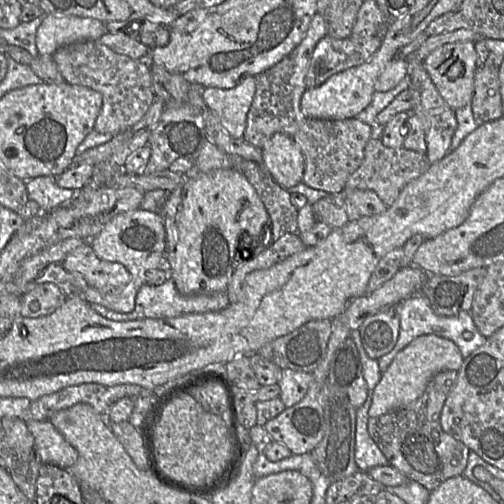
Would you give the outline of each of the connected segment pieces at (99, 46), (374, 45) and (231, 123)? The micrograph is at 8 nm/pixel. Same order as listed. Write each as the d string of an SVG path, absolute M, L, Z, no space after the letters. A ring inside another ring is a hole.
M99 40L77 41L57 49L52 55L65 82L82 85L102 94L102 106L94 129L117 135L137 123L155 100L151 64L147 59L132 59L118 54Z
M330 35L316 45L305 77L307 88L315 88L331 76L362 65L379 49L381 35L370 38L336 39Z
M249 76L240 82L236 87L223 89L217 87L208 87L202 94L203 100L211 113L219 119L222 127L233 138L242 138L246 128L247 113L256 89L256 76Z

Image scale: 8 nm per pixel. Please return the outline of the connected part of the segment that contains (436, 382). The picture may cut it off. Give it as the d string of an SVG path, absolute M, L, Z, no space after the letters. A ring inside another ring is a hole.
M455 370L437 373L413 403L378 417L369 417L367 423L368 433L386 457L388 465L429 491L451 477L462 476L471 452L462 441L444 431L440 422L443 405L457 376L458 371Z

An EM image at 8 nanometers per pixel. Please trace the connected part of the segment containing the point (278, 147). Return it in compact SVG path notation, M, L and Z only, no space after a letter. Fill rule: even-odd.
M274 134L262 147L262 163L281 187L290 189L302 181L304 156L291 136Z

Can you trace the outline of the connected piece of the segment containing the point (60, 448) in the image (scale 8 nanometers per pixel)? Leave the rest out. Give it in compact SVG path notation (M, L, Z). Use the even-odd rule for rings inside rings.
M51 421L27 423L34 437L34 447L42 464L52 464L63 469L72 467L78 458L76 449L66 441Z

